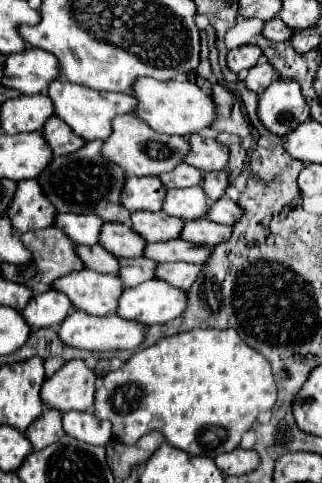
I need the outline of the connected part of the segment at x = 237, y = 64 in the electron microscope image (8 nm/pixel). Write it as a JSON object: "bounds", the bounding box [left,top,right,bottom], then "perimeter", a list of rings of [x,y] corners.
{"bounds":[227,45,261,73],"perimeter":[[[243,45],[243,47],[237,47],[237,49],[227,53],[227,67],[233,73],[239,73],[243,69],[251,69],[253,65],[257,65],[259,57],[261,57],[261,49],[259,47]]]}

